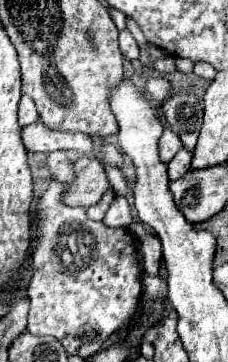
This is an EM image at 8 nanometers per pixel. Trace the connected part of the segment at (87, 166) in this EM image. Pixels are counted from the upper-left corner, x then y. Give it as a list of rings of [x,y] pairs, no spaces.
[[[80,158],[74,162],[74,180],[62,194],[62,202],[68,206],[92,206],[110,186],[104,166],[96,158]]]

